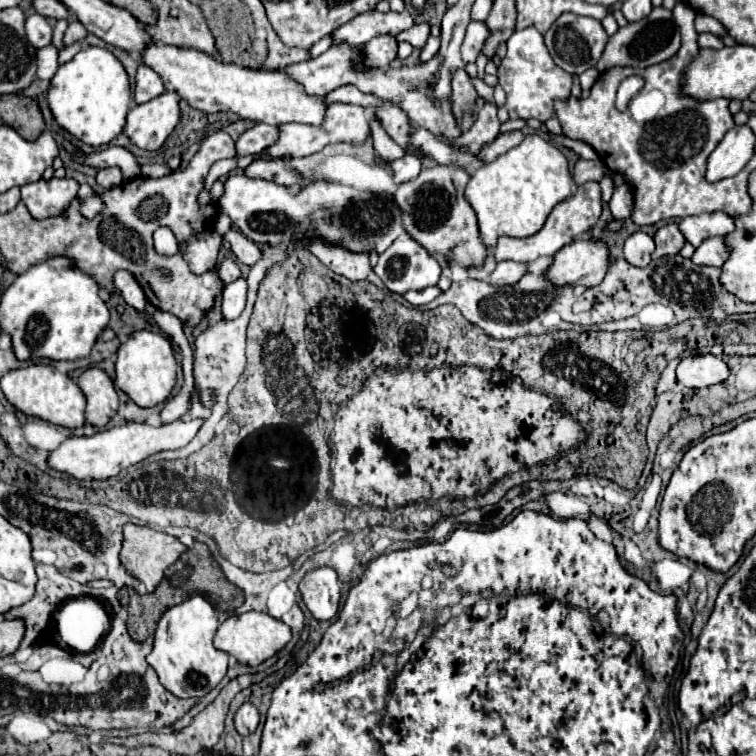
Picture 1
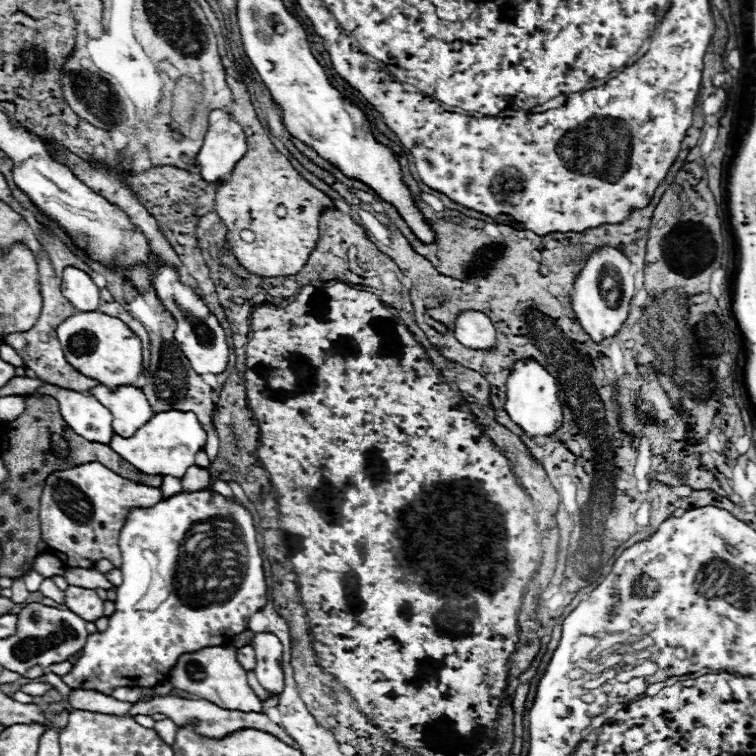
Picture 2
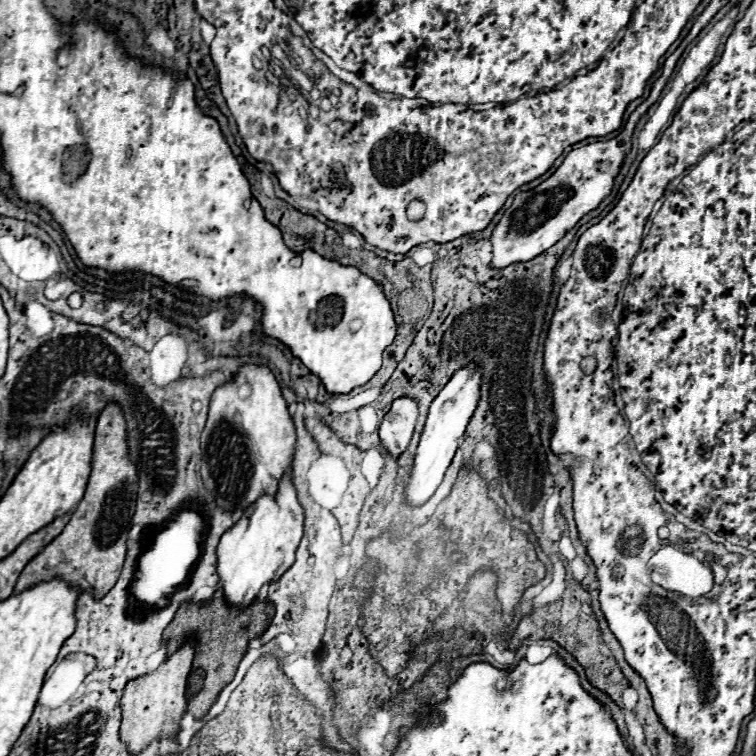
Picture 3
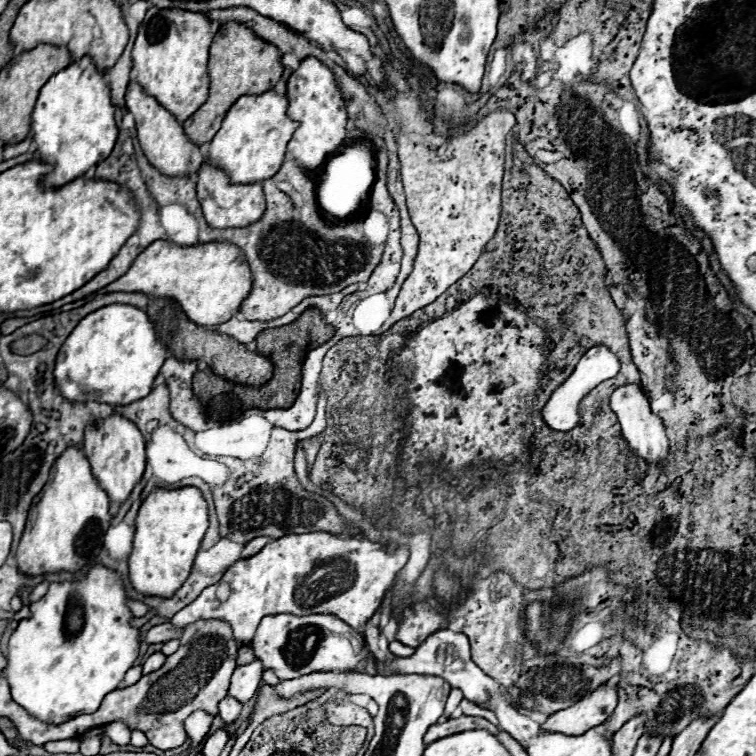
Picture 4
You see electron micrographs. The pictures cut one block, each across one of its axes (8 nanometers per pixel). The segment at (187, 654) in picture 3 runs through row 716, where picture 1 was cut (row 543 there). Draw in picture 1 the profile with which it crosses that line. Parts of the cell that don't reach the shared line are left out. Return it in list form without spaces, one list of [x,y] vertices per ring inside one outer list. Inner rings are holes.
[[[126,524],[124,526],[124,542],[122,542],[122,552],[120,552],[120,560],[126,568],[126,572],[130,576],[134,576],[136,580],[140,580],[148,592],[154,592],[154,588],[160,584],[164,570],[174,564],[180,554],[186,552],[186,546],[176,540],[174,536],[168,536],[164,532],[156,532],[148,526],[136,526],[136,524]]]

